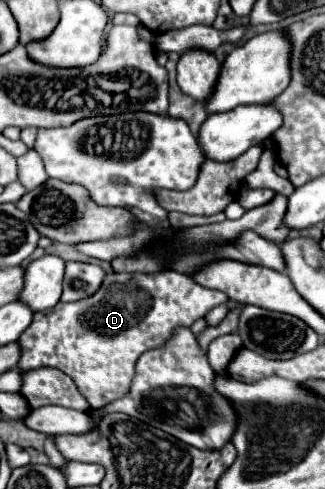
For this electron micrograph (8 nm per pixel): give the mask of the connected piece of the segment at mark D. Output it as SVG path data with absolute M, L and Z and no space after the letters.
M174 270L154 274L106 274L100 290L92 298L84 298L82 302L58 302L52 310L34 314L32 324L18 338L22 350L18 368L30 370L40 366L54 366L76 382L80 394L84 394L92 408L102 408L108 402L114 402L128 394L136 360L146 350L164 346L164 342L168 342L168 336L172 336L176 328L190 328L196 320L204 318L214 306L226 302L228 296L220 294L220 290L200 286L190 276L184 276Z

